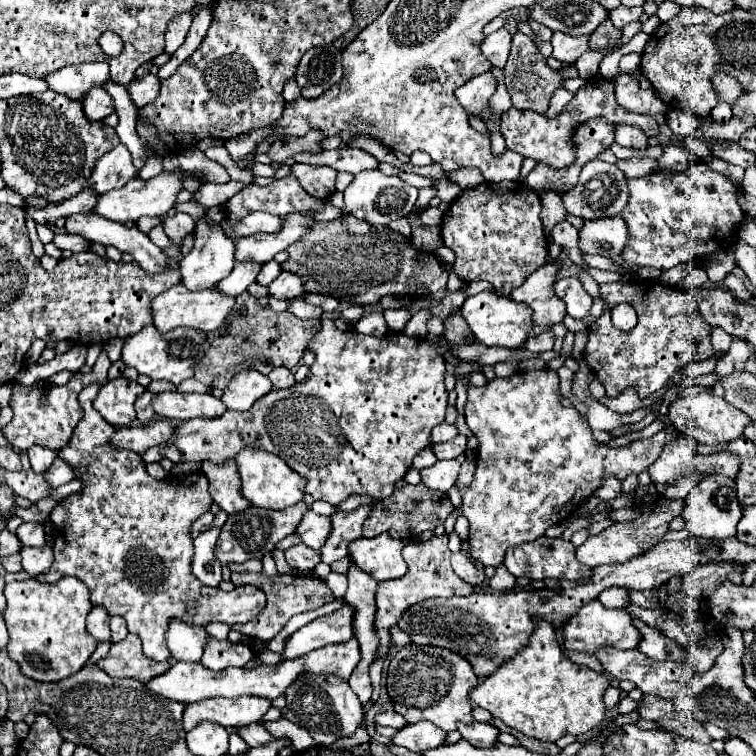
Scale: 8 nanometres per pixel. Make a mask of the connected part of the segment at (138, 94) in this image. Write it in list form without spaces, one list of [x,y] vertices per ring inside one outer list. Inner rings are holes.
[[[148,73],[144,77],[136,77],[128,85],[130,99],[138,107],[144,107],[150,101],[154,101],[158,97],[158,89],[160,89],[160,79],[158,79],[158,75],[152,75],[152,73]]]

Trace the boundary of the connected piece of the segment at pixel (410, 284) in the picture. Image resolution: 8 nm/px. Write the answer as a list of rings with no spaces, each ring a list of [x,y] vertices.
[[[344,213],[342,217],[336,217],[334,221],[326,223],[314,223],[312,231],[302,237],[298,243],[288,247],[288,261],[282,263],[284,271],[298,273],[304,279],[306,291],[312,293],[322,293],[322,295],[332,295],[342,303],[350,305],[376,305],[380,303],[380,285],[394,283],[396,289],[412,291],[416,295],[432,295],[432,293],[444,293],[448,291],[446,281],[448,273],[442,267],[440,259],[434,253],[424,253],[418,251],[410,239],[406,239],[402,233],[390,229],[390,227],[374,227],[366,221],[358,221],[356,217],[350,217],[350,213]]]

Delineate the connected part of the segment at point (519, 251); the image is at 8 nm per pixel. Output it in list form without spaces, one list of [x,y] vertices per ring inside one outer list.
[[[520,181],[482,183],[462,191],[442,221],[442,239],[456,253],[454,271],[464,283],[488,281],[498,295],[510,295],[548,259],[548,241],[540,219],[540,197]]]

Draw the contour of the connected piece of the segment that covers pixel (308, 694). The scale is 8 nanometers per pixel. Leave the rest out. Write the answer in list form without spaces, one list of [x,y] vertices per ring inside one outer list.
[[[306,675],[294,681],[286,691],[286,719],[306,729],[316,745],[332,745],[342,737],[352,737],[354,731],[364,723],[364,711],[350,685],[334,675],[314,677]]]

